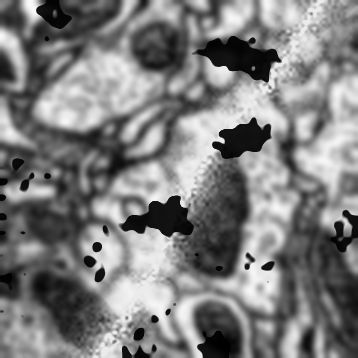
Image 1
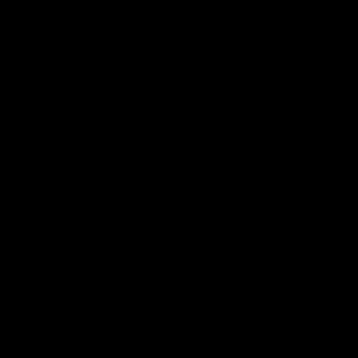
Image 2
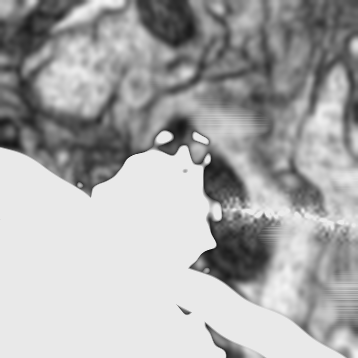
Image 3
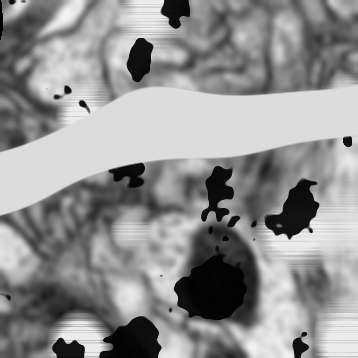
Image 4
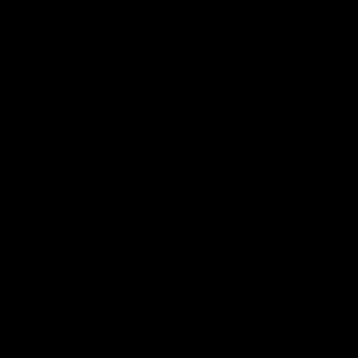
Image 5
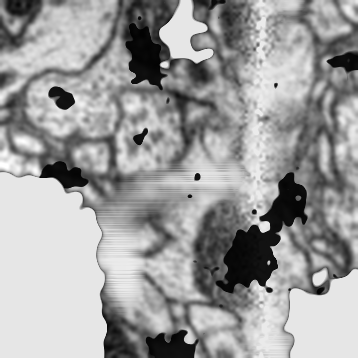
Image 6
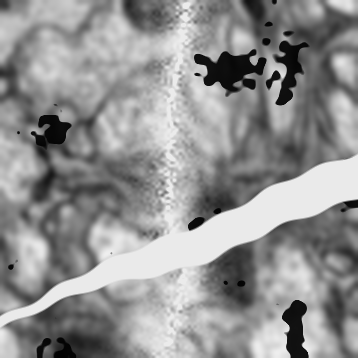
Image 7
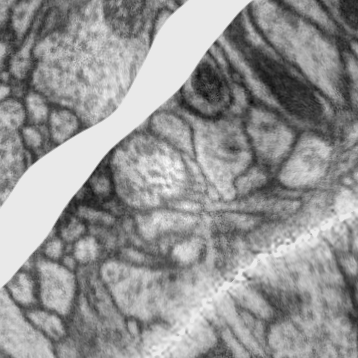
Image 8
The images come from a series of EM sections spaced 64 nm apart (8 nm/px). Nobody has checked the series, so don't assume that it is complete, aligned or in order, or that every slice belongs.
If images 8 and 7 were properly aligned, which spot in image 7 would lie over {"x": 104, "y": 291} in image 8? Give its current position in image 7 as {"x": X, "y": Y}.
{"x": 88, "y": 259}

